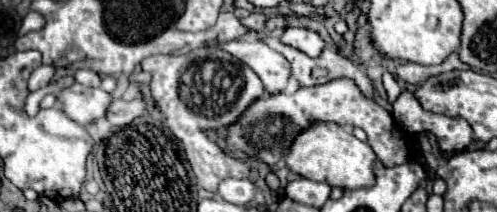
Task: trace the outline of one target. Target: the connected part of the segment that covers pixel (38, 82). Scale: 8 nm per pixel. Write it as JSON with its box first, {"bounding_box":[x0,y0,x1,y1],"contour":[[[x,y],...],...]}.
{"bounding_box":[28,65,54,93],"contour":[[[40,65],[40,67],[36,67],[34,71],[32,71],[32,75],[30,75],[30,79],[28,79],[28,91],[32,93],[32,91],[36,91],[36,89],[40,89],[40,87],[46,87],[48,85],[48,81],[50,81],[50,77],[54,75],[54,67],[48,67],[48,65]]]}

